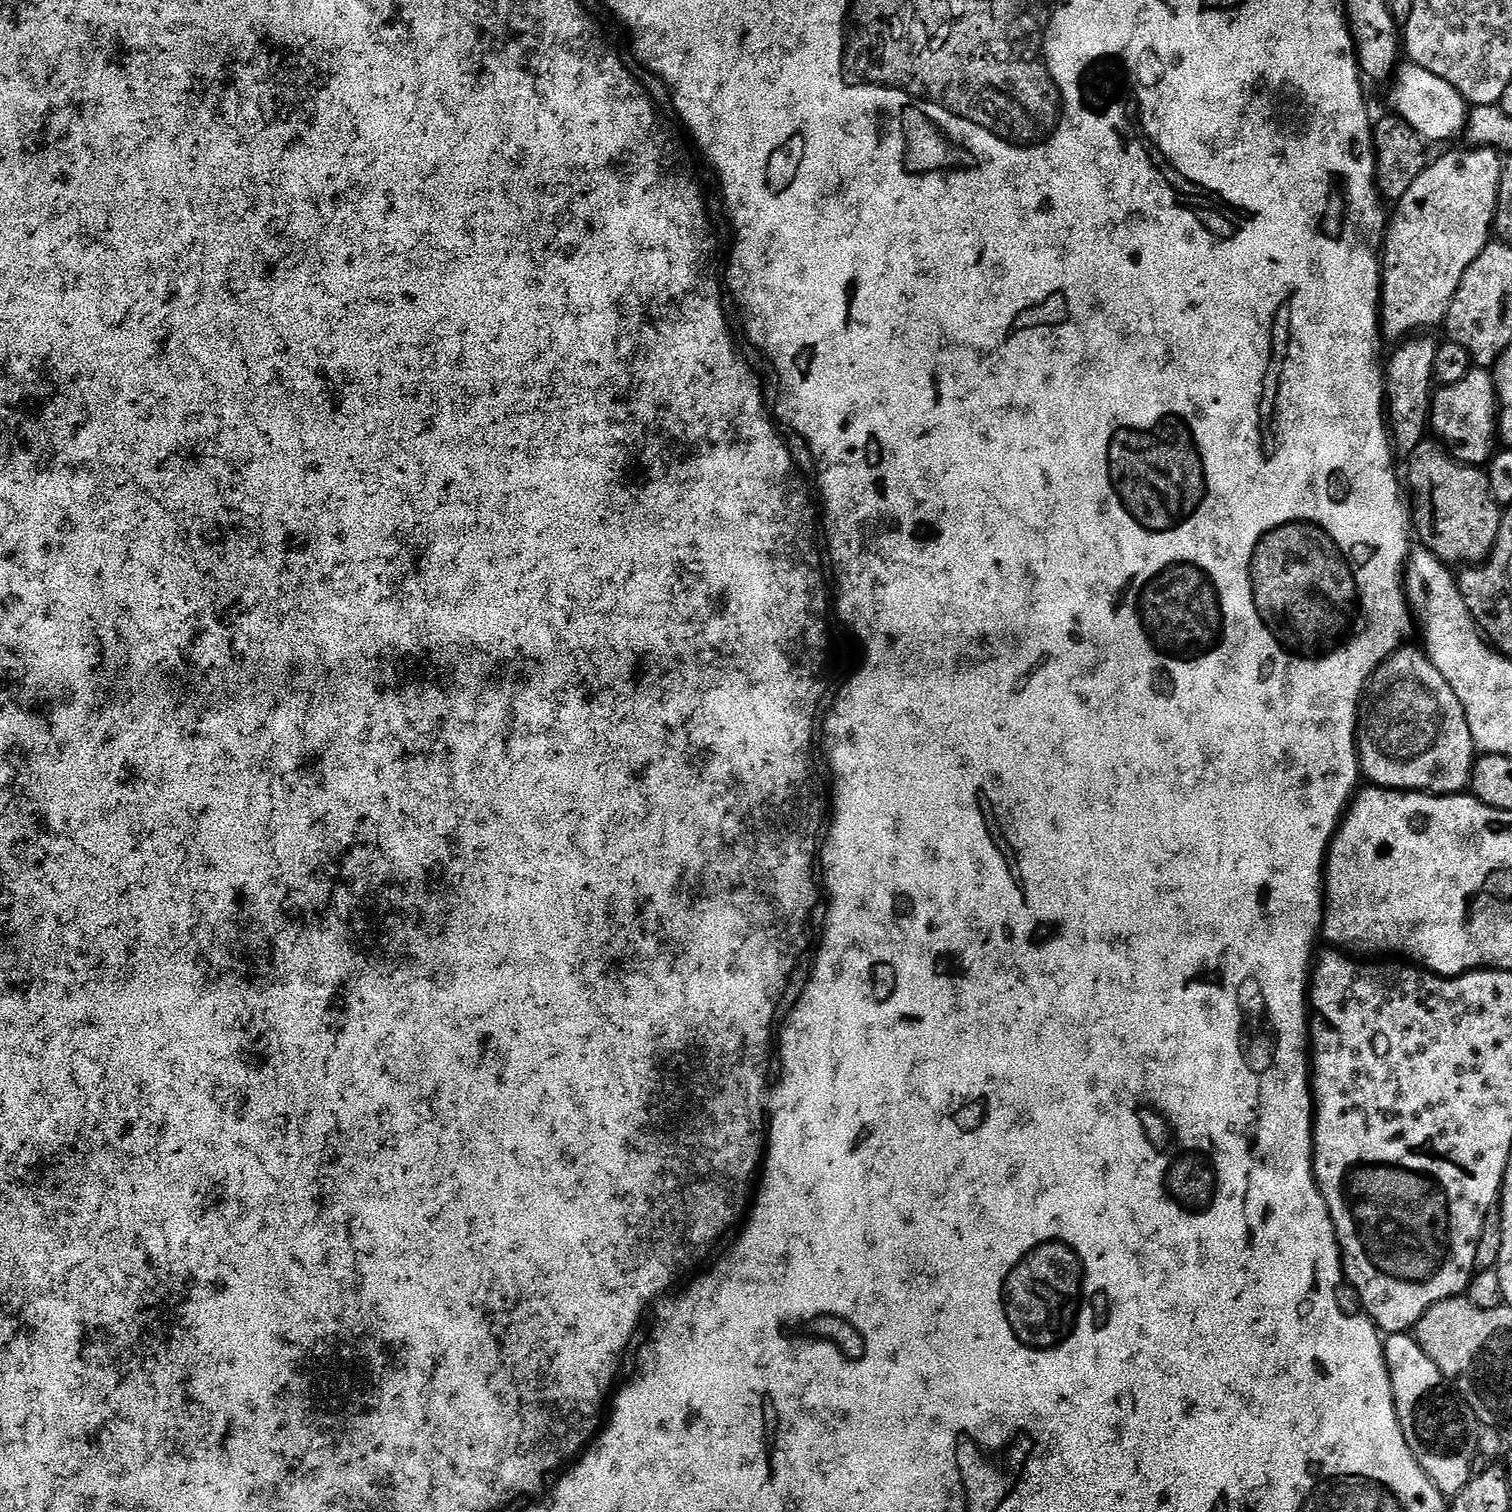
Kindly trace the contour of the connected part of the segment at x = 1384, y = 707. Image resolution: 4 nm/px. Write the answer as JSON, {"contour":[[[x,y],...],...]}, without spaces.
{"contour":[[[1401,646],[1372,675],[1366,699],[1356,725],[1356,751],[1360,754],[1360,771],[1369,785],[1405,792],[1431,792],[1433,796],[1463,793],[1472,782],[1472,766],[1478,749],[1472,740],[1462,702],[1450,690],[1446,678],[1438,674],[1438,666],[1427,651]]]}

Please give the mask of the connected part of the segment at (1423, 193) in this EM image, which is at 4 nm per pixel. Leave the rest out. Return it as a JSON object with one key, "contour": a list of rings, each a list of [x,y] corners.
{"contour":[[[1472,146],[1467,150],[1469,152],[1448,152],[1445,156],[1438,157],[1437,160],[1435,157],[1428,167],[1422,170],[1422,174],[1418,174],[1418,179],[1415,180],[1414,186],[1410,186],[1410,190],[1406,190],[1406,194],[1402,194],[1402,198],[1395,201],[1394,208],[1396,208],[1396,213],[1394,211],[1391,213],[1382,249],[1382,264],[1384,267],[1382,272],[1382,328],[1383,331],[1384,328],[1388,331],[1388,336],[1392,339],[1392,342],[1399,341],[1409,334],[1419,333],[1421,330],[1432,330],[1435,324],[1443,325],[1445,323],[1450,310],[1450,302],[1462,282],[1462,274],[1466,274],[1470,262],[1474,262],[1474,258],[1478,258],[1478,254],[1482,254],[1482,250],[1489,244],[1490,237],[1493,235],[1496,203],[1498,202],[1498,190],[1502,182],[1504,160],[1501,153],[1494,148]]]}

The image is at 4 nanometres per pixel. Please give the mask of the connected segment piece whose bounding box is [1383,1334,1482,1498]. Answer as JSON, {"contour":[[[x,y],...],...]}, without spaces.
{"contour":[[[1392,1334],[1383,1341],[1383,1345],[1386,1366],[1390,1374],[1392,1397],[1396,1400],[1396,1416],[1400,1419],[1402,1434],[1418,1462],[1418,1466],[1422,1466],[1422,1470],[1431,1478],[1437,1490],[1445,1498],[1457,1496],[1473,1477],[1472,1461],[1478,1456],[1476,1443],[1480,1440],[1482,1425],[1477,1420],[1474,1410],[1464,1401],[1463,1396],[1454,1394],[1452,1385],[1448,1383],[1442,1370],[1438,1370],[1438,1366],[1434,1366],[1434,1362],[1426,1354],[1426,1350],[1422,1350],[1415,1335]]]}

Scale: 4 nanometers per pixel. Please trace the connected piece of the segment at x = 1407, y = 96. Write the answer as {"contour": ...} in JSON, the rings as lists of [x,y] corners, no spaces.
{"contour":[[[1404,62],[1396,69],[1392,86],[1391,111],[1410,122],[1425,142],[1452,140],[1465,131],[1470,105],[1454,86],[1450,86],[1450,82],[1438,78],[1438,74],[1430,74],[1430,70],[1422,70],[1422,66]]]}

